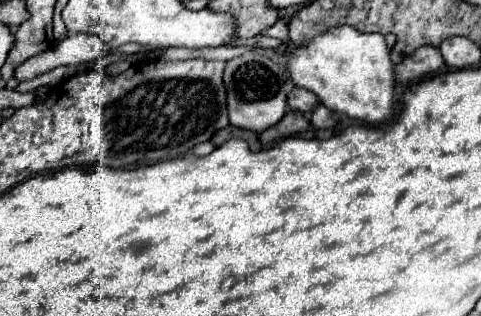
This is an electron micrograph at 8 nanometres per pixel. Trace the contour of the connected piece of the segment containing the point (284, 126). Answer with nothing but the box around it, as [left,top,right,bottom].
[260,111,310,145]

